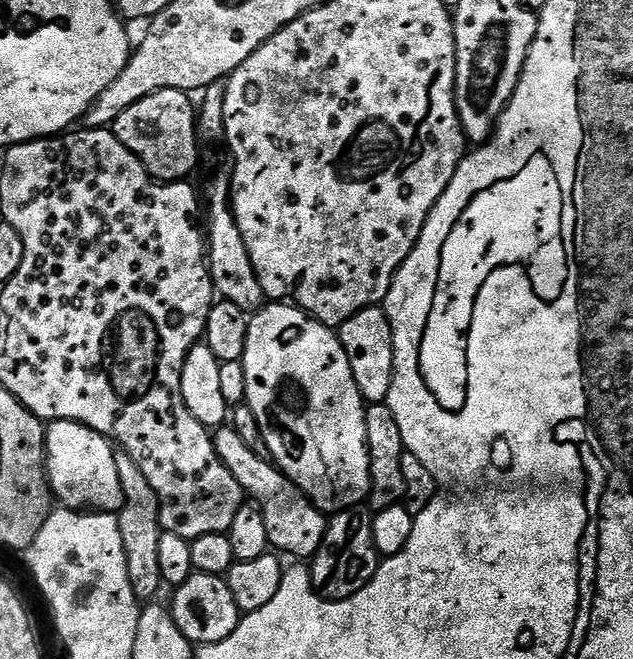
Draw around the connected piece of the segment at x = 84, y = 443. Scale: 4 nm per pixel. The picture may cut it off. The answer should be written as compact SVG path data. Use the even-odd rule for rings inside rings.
M53 420L47 425L44 437L44 451L46 453L46 471L48 473L48 487L51 495L61 500L63 507L68 510L95 510L109 514L119 513L124 505L124 491L122 482L118 482L117 453L112 452L113 445L108 436L99 436L84 424L73 420Z

